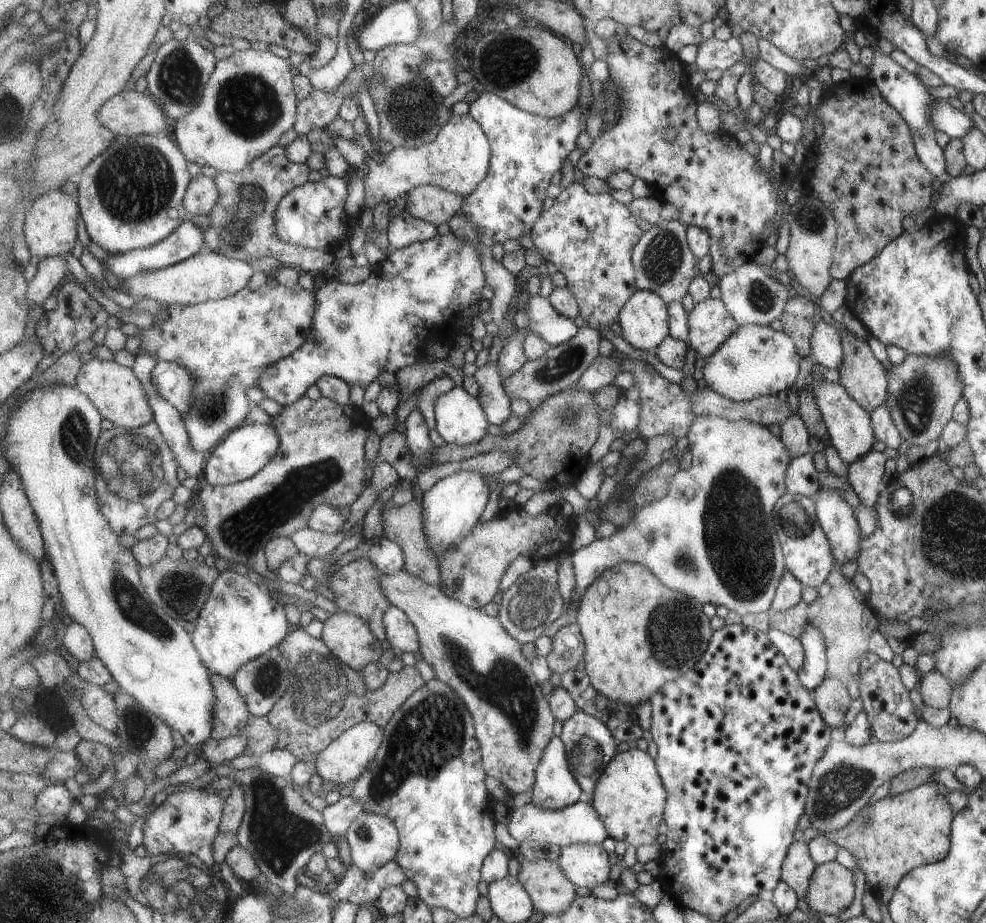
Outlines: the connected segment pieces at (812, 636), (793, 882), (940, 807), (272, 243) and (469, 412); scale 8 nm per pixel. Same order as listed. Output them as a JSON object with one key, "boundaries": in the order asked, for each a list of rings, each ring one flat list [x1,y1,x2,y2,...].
{"boundaries":[[[808,623,804,628,803,634,798,638,804,648,804,664,795,671,799,674,800,683,811,693,823,681,825,672,825,646,819,636,818,630]],[[793,841,782,866,782,880,789,884,798,898,803,898,806,893,807,883,815,865,807,845,803,841]],[[927,782,867,803,843,828,823,835,855,858,872,896,887,906,893,891,909,871,947,856,951,848,952,818,952,805,937,792,934,782]],[[280,144,256,158,243,170,220,171,215,178,220,190,220,199,209,215,210,228,205,230,206,244,203,251,217,251,237,259,251,258,254,261,272,256,283,266,298,268,299,272,306,275,333,264,335,262,333,250,304,249,287,244,281,240,276,229,274,216,281,200,294,188,305,184,309,174,311,174,311,167,307,163,291,162,286,155,286,147]],[[456,385,446,393,440,394,434,402,435,420,438,434,447,443,467,446,479,442,487,434,490,422,486,410,481,406,477,396,471,396,461,385]]]}

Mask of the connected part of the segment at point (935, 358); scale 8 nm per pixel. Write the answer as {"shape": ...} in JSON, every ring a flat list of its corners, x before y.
{"shape":[[937,353,932,355,905,354,899,363,890,363,884,369,887,373,888,396,885,402,890,407,893,424,897,427,902,436,902,442,908,446,923,446,929,441,939,439,943,427,952,418,953,405,963,397,963,383,960,379,957,365,954,358,947,353]]}

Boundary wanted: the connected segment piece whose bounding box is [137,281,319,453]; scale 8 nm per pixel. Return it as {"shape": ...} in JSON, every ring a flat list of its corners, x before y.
{"shape":[[284,281,270,287,265,284,255,290,245,287,224,299,205,301,196,305,175,303,169,306,169,319,161,324,153,324,139,332,140,350,153,353,159,361,177,361,194,372,198,380,194,389,192,410,184,416,184,423,194,449,207,453,245,416,249,414,251,403,247,399,247,388,258,386,258,380,271,363,292,355,307,339,316,314,316,296,319,292,305,290,301,285,289,287]]}

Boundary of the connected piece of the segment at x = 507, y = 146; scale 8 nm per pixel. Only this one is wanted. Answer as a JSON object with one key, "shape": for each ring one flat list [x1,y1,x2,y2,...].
{"shape":[[484,90,469,105,469,113,489,137,492,148,492,157,488,175,485,180,469,196,465,197,461,213,471,219,482,236,482,241,491,248,495,244,502,244,505,240,519,240,529,234,531,236,537,219,543,211,543,202,547,198,547,188,551,186,551,180,555,172,563,168,567,156,575,150,579,134,587,128,587,118,591,105,584,109,577,105,565,116,547,118,523,109,517,108,508,100]]}

